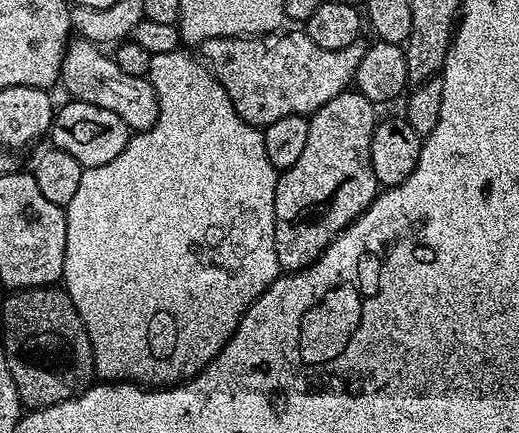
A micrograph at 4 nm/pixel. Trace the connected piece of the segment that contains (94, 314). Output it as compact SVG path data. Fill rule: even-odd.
M180 49L170 51L169 53L157 53L151 56L151 69L149 78L155 94L159 97L159 116L155 124L147 131L140 131L132 134L131 139L125 145L125 149L121 153L117 153L117 157L113 157L113 161L109 161L105 165L97 165L84 169L81 173L81 182L77 189L77 194L73 196L73 201L69 201L69 205L65 209L67 216L67 236L65 237L65 265L63 266L62 282L65 284L65 290L69 298L73 301L73 305L77 309L77 313L81 313L81 321L85 325L85 329L91 338L93 345L93 357L95 358L95 374L103 381L130 381L140 385L146 385L148 388L157 387L174 387L177 383L185 383L193 378L201 369L205 369L205 365L209 365L209 361L213 361L213 357L217 357L217 353L229 341L229 337L233 337L233 333L237 329L237 325L241 321L241 317L249 309L249 305L253 305L253 301L257 301L257 297L261 297L261 293L265 293L265 289L269 289L269 285L273 285L273 281L278 279L281 274L281 268L277 261L277 249L275 248L275 190L277 189L277 181L279 175L275 167L269 161L269 153L265 153L265 141L260 128L249 125L237 113L237 109L233 109L233 101L229 101L229 93L225 93L225 89L215 80L215 74L204 65L198 58L195 59L191 55L186 55L186 50Z

